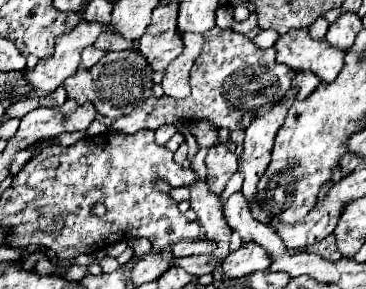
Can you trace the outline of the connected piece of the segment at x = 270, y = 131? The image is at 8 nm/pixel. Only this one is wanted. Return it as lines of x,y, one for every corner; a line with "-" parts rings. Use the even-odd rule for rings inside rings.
290,89
284,95
284,99
278,103
278,107
274,107
262,117
254,117
246,129
244,151
238,157
238,173
244,175
242,193
246,201
250,203
256,199
256,183
264,175
270,163
270,151
274,145
274,137
278,129
282,127
290,105
294,103
294,95
296,95
296,89

